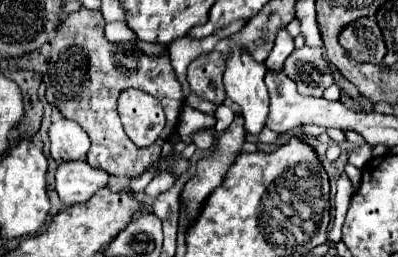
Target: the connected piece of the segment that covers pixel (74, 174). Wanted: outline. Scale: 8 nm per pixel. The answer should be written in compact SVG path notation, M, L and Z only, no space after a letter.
M85 160L61 162L55 172L55 190L65 206L87 202L99 188L107 186L109 174L91 168Z

